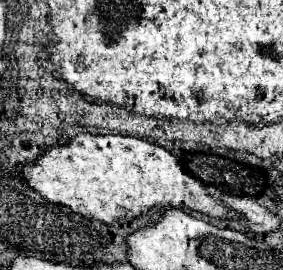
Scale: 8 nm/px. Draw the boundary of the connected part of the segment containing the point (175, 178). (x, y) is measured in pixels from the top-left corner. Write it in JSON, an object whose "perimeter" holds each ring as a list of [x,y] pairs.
{"perimeter":[[[80,133],[68,145],[46,151],[34,165],[22,165],[28,185],[50,203],[70,205],[74,213],[98,221],[132,221],[156,207],[176,207],[220,219],[244,219],[212,197],[200,179],[184,171],[184,163],[166,149],[128,135]]]}

